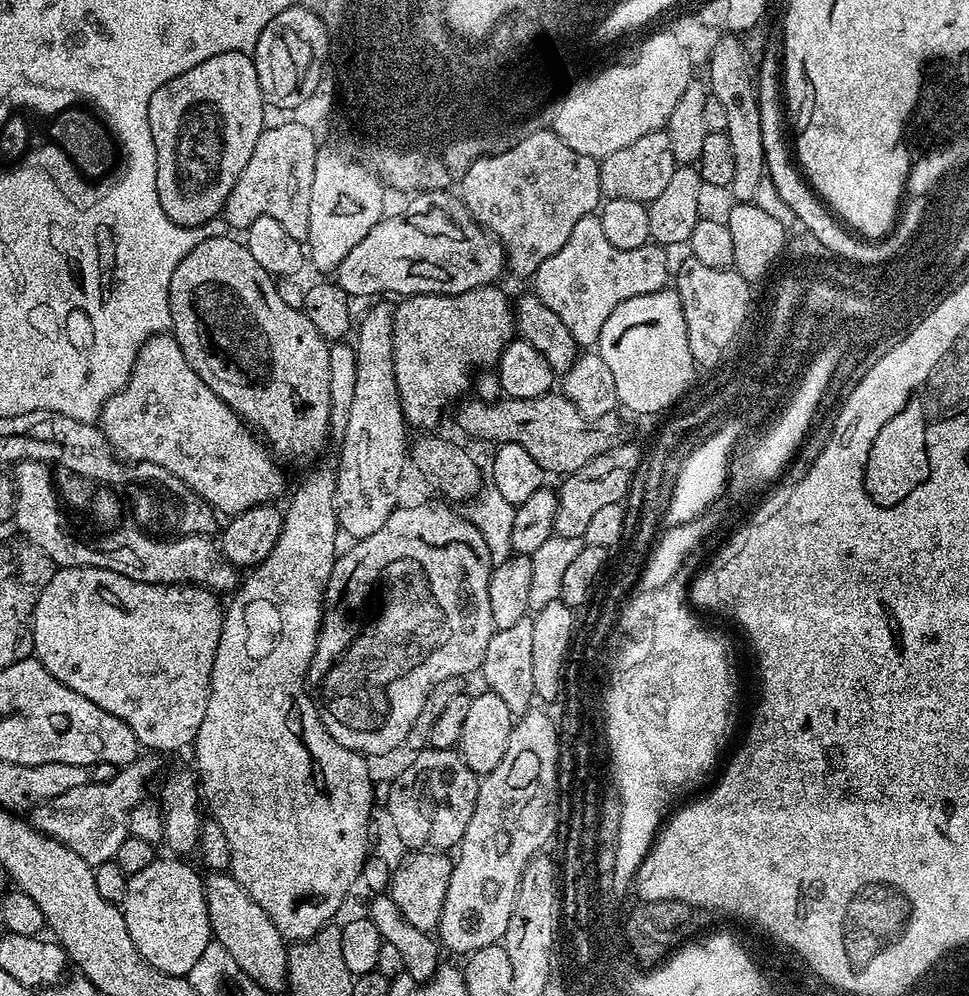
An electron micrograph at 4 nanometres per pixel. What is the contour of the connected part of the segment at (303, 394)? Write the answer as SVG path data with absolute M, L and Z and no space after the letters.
M213 234L210 238L198 242L198 246L194 246L194 250L190 250L190 254L186 254L182 262L178 262L174 270L174 278L170 278L170 314L172 315L170 332L175 336L182 354L186 354L186 362L190 362L198 378L202 378L202 382L206 382L206 386L210 386L210 390L214 390L214 394L218 394L218 398L226 402L226 406L233 408L245 424L255 429L267 441L271 451L277 457L285 456L288 460L297 460L298 463L308 466L323 455L328 446L328 423L330 422L329 341L325 340L322 334L318 334L314 322L306 318L303 310L294 309L288 303L282 302L277 281L266 270L262 270L262 266L258 266L254 254L250 254L247 243L240 241L239 244L238 241L220 234Z

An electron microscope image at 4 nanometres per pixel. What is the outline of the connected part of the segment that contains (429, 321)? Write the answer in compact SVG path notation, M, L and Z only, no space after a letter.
M496 284L453 296L405 296L399 303L392 317L392 361L400 405L411 427L432 430L444 407L473 387L477 369L495 365L505 346L512 343L517 331L514 304L511 299L505 304L498 300Z

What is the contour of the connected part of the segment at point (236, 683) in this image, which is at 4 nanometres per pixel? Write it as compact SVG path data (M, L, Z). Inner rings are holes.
M314 464L308 471L308 477L301 482L296 488L296 493L292 496L292 501L288 504L288 509L283 509L282 515L284 521L282 522L282 530L278 534L278 542L274 542L274 550L270 550L270 554L266 557L261 564L256 565L247 573L248 576L239 581L238 591L231 597L232 601L227 601L224 608L224 629L222 634L218 638L218 650L216 651L216 657L214 658L214 670L212 671L212 681L210 682L210 690L212 691L208 695L208 701L206 702L206 718L202 718L202 726L198 726L198 734L194 741L194 749L196 748L196 768L194 767L195 775L198 777L198 784L201 789L206 790L212 795L212 812L210 812L211 819L216 820L221 824L222 830L225 831L226 841L229 842L230 854L230 874L236 879L240 885L250 894L250 898L254 898L254 902L258 902L258 906L262 906L262 910L266 910L266 914L270 918L270 922L274 922L274 926L281 934L284 935L285 941L295 942L297 940L309 940L314 933L318 930L322 930L328 925L328 923L335 921L336 911L344 904L344 895L351 890L355 884L358 884L360 880L360 871L364 865L364 861L368 859L370 855L370 849L368 849L368 819L372 816L372 789L374 789L374 783L370 776L370 770L368 769L367 759L361 753L350 750L346 746L342 746L338 743L334 737L326 730L326 726L320 721L320 715L316 709L316 701L312 699L311 695L306 691L306 677L308 674L308 663L314 658L316 653L316 637L320 634L320 622L322 619L322 605L326 600L326 589L329 585L328 576L332 572L332 568L336 565L336 557L338 555L338 547L336 548L336 532L338 536L338 525L336 522L336 489L332 486L332 472L328 472L328 468L332 468L332 464Z

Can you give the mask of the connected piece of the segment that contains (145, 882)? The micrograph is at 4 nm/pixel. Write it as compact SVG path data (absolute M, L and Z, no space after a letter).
M157 858L150 862L150 866L146 866L146 870L138 870L138 874L128 877L128 889L124 895L122 911L126 918L126 930L130 930L130 938L138 954L142 954L142 958L146 958L150 966L166 974L187 977L188 972L194 970L194 962L202 958L202 950L206 950L206 946L213 943L214 937L208 921L202 876L199 876L190 865L183 864L180 861L183 859L172 859L176 860Z

